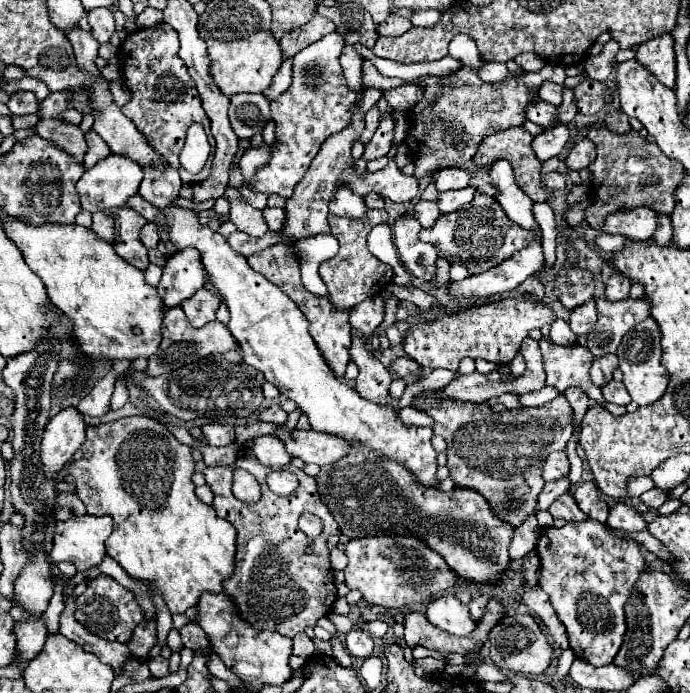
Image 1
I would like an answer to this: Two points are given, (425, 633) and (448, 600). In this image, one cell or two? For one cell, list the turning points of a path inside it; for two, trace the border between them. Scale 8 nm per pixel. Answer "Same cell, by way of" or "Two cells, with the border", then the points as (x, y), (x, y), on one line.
Two cells, with the border (425, 613), (430, 623), (438, 627), (438, 629), (447, 631), (455, 636), (470, 636)

